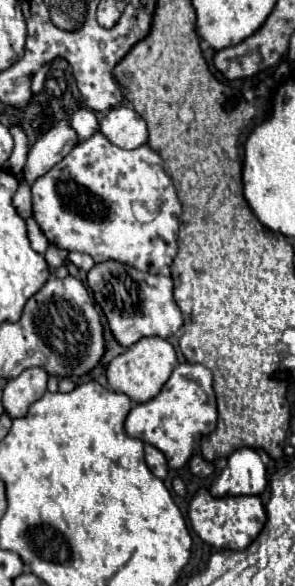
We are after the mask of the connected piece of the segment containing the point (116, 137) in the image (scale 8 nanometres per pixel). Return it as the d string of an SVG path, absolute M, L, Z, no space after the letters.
M129 105L109 109L101 119L101 133L125 149L147 143L147 123Z

